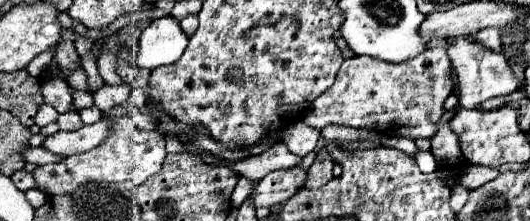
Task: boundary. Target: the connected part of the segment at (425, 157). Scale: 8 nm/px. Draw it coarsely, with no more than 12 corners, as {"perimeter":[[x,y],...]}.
{"perimeter":[[418,151],[416,163],[422,173],[438,169],[430,151]]}

